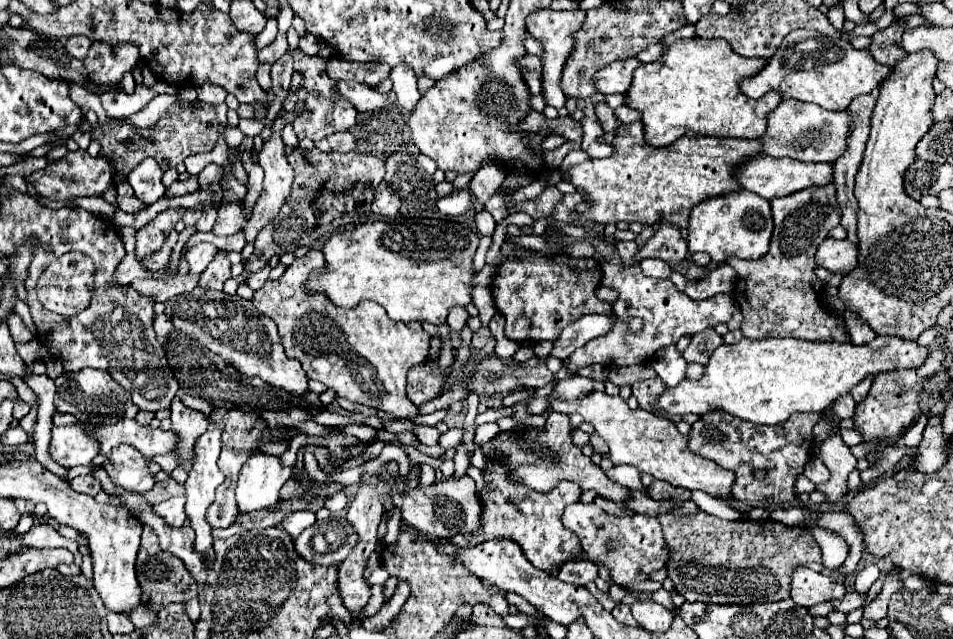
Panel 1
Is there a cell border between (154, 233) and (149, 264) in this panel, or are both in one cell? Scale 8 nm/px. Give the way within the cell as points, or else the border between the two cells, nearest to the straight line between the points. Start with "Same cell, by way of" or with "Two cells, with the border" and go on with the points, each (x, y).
Two cells, with the border (141, 261), (146, 259), (146, 257), (150, 256), (153, 252), (159, 251), (162, 248), (164, 241), (166, 240), (166, 235), (173, 233)

